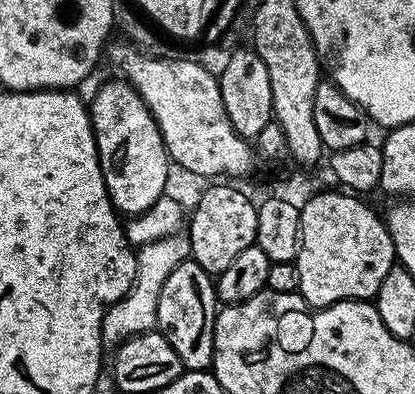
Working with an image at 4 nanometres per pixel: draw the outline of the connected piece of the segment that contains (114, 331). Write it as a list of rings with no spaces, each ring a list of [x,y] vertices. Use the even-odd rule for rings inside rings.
[[[177,233],[160,240],[144,244],[137,248],[136,277],[134,284],[128,289],[120,301],[116,301],[106,309],[102,319],[102,341],[107,348],[117,349],[124,341],[137,335],[155,330],[158,326],[156,305],[160,305],[160,289],[164,289],[164,281],[186,259],[190,258],[190,237],[186,233]]]

